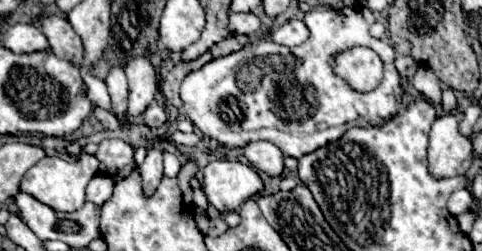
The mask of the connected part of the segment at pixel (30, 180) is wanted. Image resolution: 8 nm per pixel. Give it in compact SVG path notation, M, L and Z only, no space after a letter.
M81 154L73 162L65 162L61 158L45 156L33 168L29 168L21 180L21 190L29 192L33 198L61 212L77 212L85 204L85 186L97 174L99 160L93 154Z

